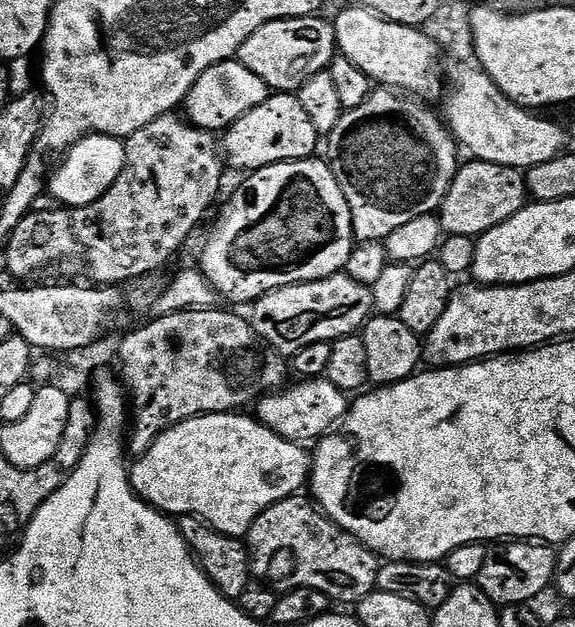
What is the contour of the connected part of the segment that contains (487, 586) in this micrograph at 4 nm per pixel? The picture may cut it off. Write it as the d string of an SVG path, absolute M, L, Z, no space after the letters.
M506 540L488 549L488 560L480 568L476 585L487 594L495 606L521 606L533 603L537 594L553 583L558 569L558 554L553 545L541 540Z

